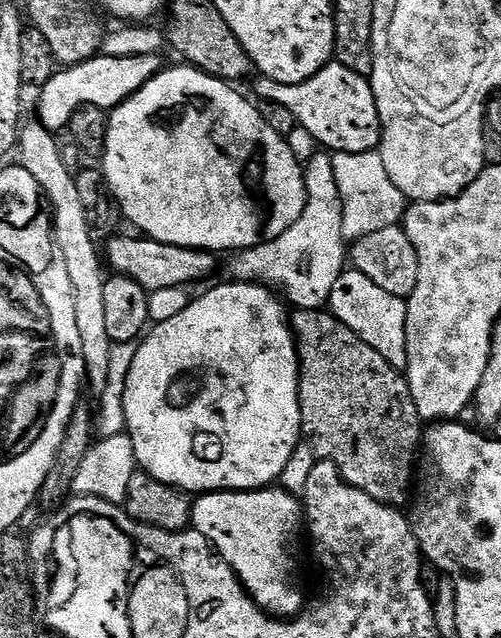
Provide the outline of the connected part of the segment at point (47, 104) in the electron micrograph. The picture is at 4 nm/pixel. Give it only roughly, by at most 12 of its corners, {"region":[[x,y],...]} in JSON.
{"region":[[97,54],[56,70],[38,122],[59,133],[79,107],[110,112],[156,73],[159,55]]}

